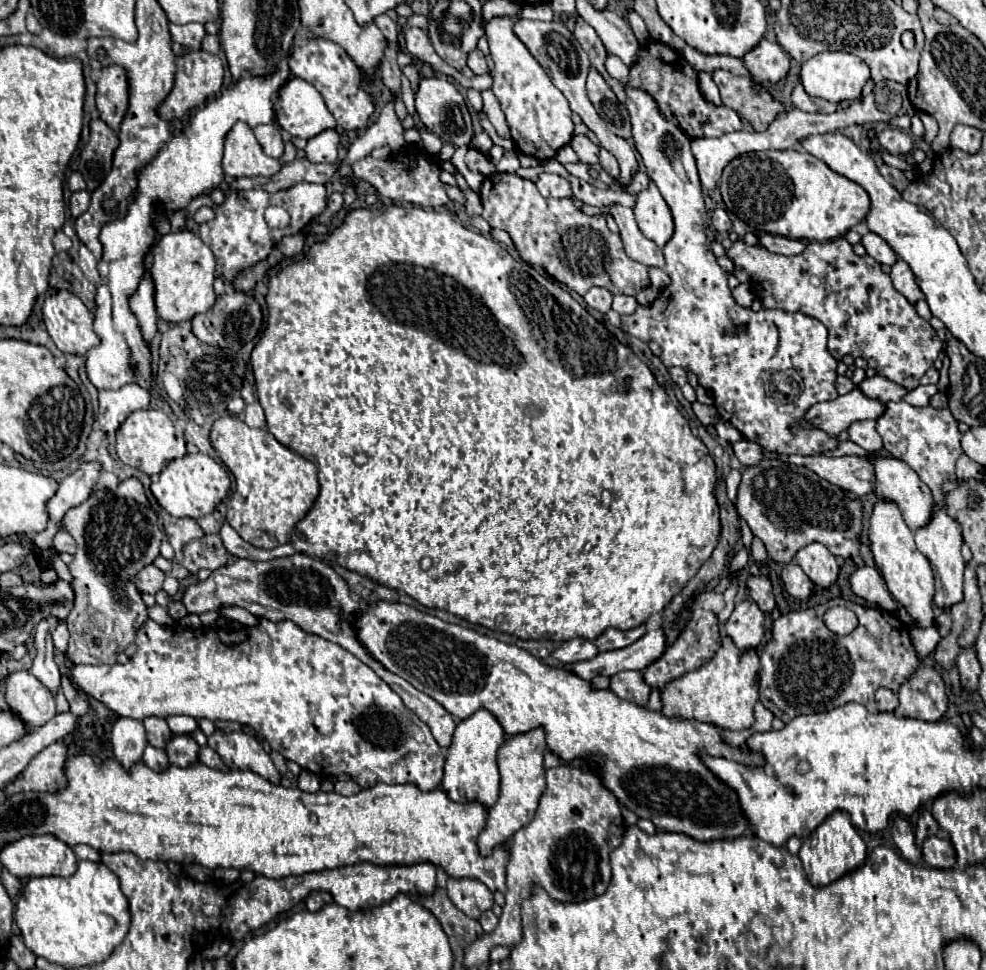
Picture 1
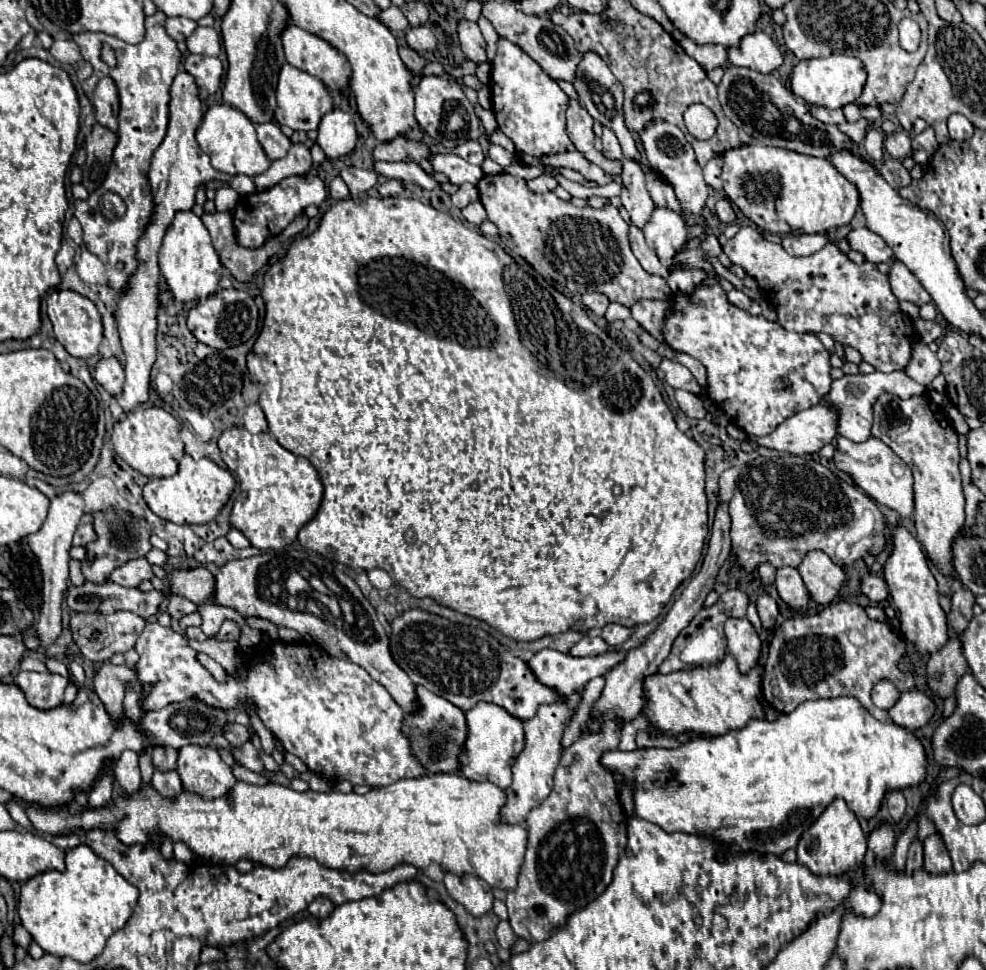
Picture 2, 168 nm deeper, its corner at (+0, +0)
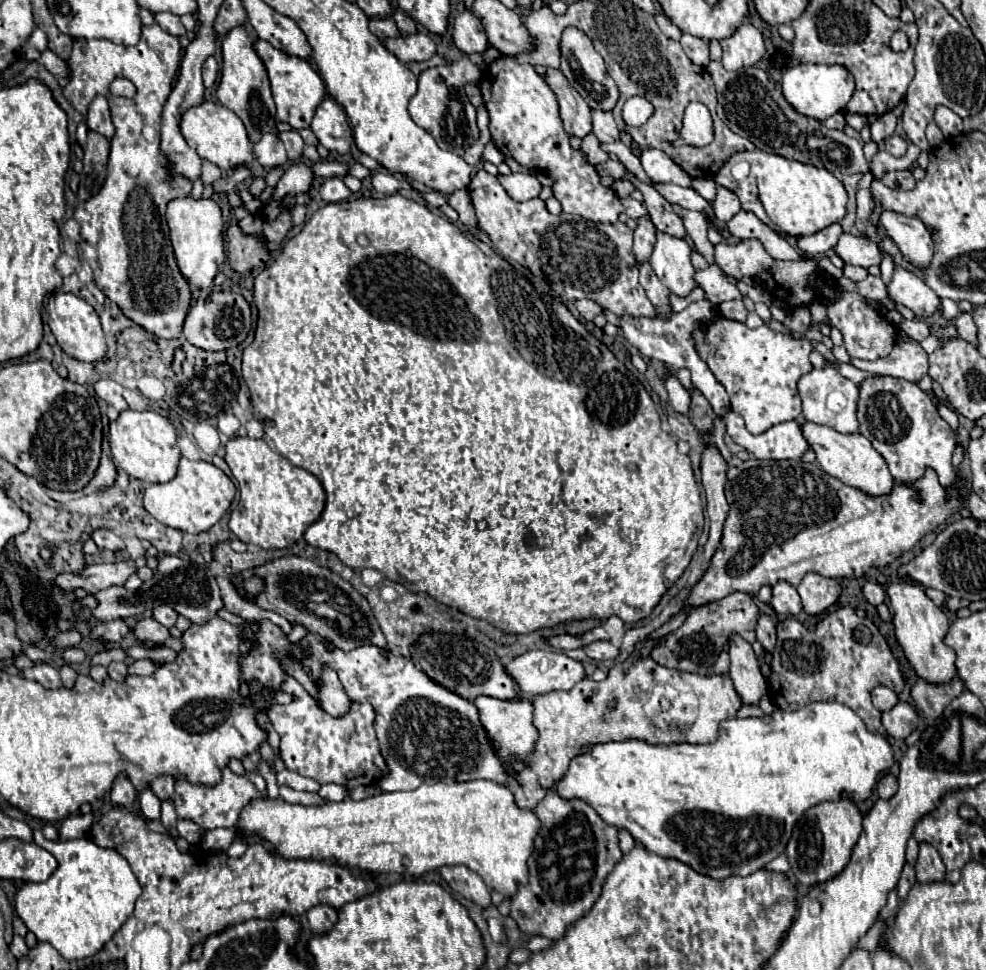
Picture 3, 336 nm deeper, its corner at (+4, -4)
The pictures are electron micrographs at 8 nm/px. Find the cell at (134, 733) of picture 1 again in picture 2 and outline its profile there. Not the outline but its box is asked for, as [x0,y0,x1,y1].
[114,750,142,794]

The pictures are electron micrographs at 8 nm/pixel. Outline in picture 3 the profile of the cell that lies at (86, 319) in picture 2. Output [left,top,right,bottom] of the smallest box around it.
[46,292,106,362]

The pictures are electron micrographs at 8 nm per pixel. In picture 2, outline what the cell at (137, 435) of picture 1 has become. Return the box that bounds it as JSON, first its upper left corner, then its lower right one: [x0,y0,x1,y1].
[112,408,184,478]

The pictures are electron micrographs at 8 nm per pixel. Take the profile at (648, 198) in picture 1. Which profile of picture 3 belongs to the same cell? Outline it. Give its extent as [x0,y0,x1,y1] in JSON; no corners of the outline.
[650,232,694,296]

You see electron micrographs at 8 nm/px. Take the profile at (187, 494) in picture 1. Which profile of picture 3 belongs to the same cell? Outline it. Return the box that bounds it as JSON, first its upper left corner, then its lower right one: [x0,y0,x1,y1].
[144,458,236,534]

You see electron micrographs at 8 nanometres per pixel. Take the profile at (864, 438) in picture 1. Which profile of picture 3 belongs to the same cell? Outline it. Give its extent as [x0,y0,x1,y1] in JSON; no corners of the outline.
[798,366,860,434]

